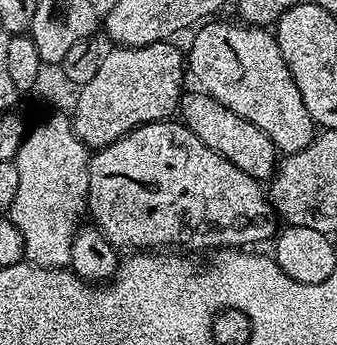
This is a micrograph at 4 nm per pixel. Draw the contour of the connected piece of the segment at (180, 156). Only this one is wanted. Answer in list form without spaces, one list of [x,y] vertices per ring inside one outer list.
[[[181,121],[137,127],[112,145],[97,148],[89,156],[88,166],[88,213],[94,217],[93,226],[100,228],[118,249],[186,249],[201,231],[213,227],[247,227],[252,238],[273,240],[280,227],[263,184],[236,169],[232,161],[224,161],[220,153],[212,153]]]

